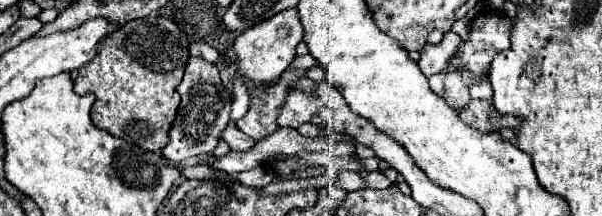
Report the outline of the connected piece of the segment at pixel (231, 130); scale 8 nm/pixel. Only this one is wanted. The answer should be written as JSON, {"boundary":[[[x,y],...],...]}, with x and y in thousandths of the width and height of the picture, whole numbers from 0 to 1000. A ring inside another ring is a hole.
{"boundary":[[[385,556],[370,602],[370,648],[384,676],[384,694],[414,694],[424,676],[424,648],[417,648],[410,620],[404,620]]]}

